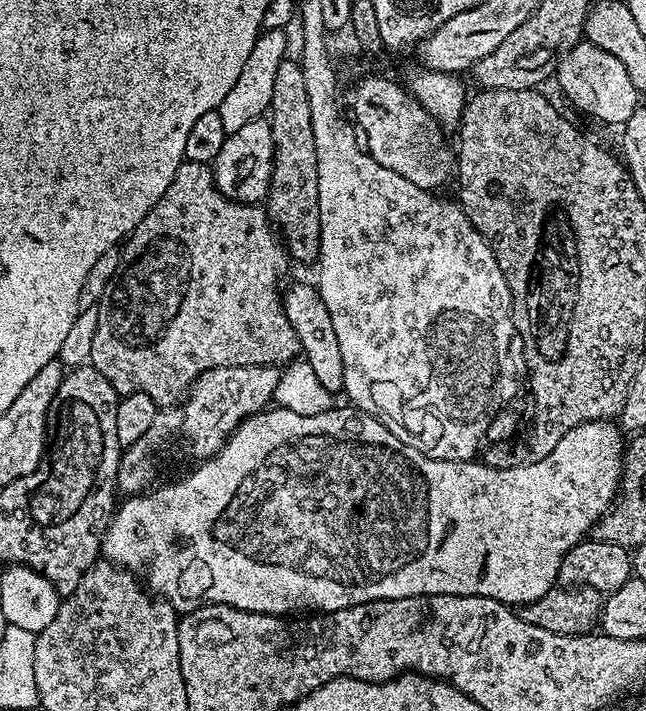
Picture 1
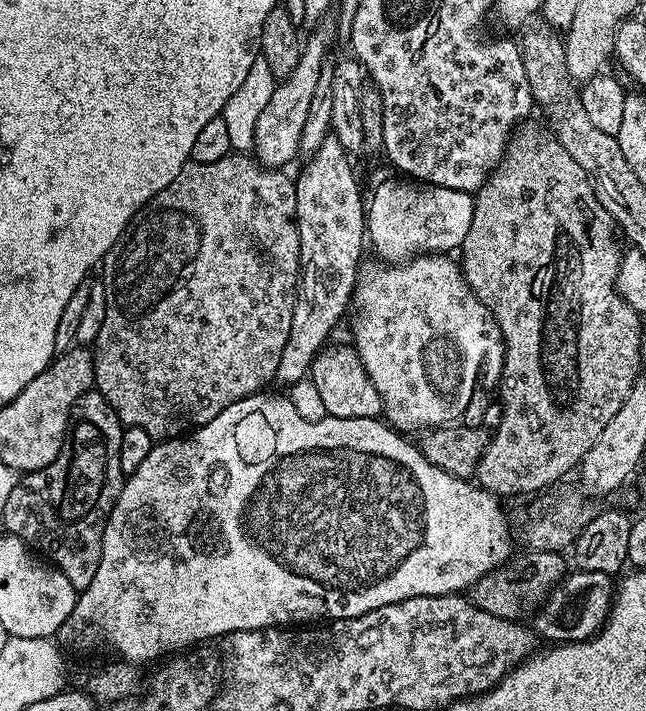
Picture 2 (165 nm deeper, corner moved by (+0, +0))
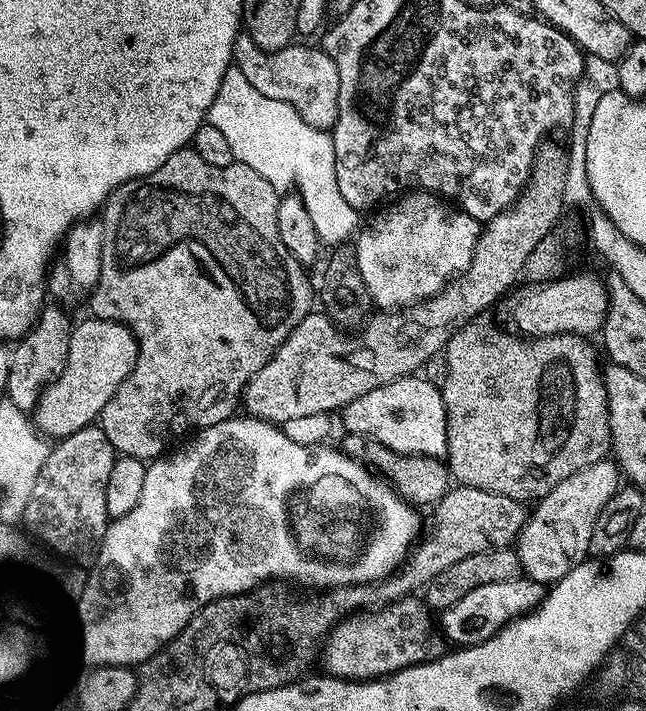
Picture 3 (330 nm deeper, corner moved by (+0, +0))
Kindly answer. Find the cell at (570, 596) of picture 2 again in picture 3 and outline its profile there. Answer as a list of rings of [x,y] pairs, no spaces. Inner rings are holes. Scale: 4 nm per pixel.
[[[517,578],[506,582],[492,582],[480,586],[478,590],[459,600],[453,608],[443,609],[444,630],[460,646],[481,644],[507,628],[510,622],[527,617],[533,610],[540,608],[545,599],[545,585],[539,584],[537,580]]]

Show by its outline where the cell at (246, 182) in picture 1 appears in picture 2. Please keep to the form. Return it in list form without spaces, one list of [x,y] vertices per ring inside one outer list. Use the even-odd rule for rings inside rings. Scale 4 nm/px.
[[[323,18],[315,21],[312,33],[305,35],[302,40],[300,57],[294,70],[286,79],[277,83],[274,94],[270,94],[270,102],[266,102],[262,114],[258,114],[258,122],[254,122],[254,138],[251,151],[255,159],[266,168],[283,169],[292,159],[297,159],[299,153],[299,139],[302,136],[303,126],[306,123],[306,114],[309,113],[310,101],[314,90],[317,89],[318,74],[322,71],[322,64],[329,59],[328,51],[332,43],[338,40],[336,22],[332,18]]]

